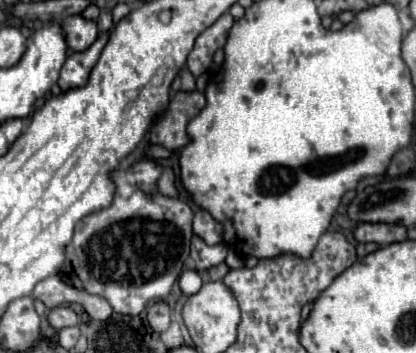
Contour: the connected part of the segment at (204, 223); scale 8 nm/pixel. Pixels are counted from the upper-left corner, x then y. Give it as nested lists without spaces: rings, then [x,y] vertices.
[[[198,210],[194,214],[194,222],[192,222],[192,230],[196,236],[200,236],[208,246],[220,244],[222,242],[222,226],[204,210]]]

